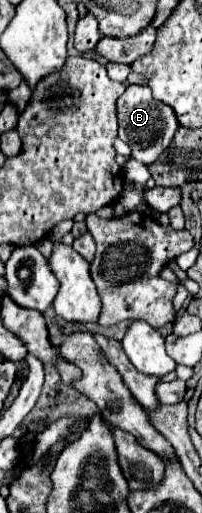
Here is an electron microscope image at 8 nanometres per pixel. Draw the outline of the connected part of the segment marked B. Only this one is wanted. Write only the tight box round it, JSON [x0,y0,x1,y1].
[117,85,179,165]

